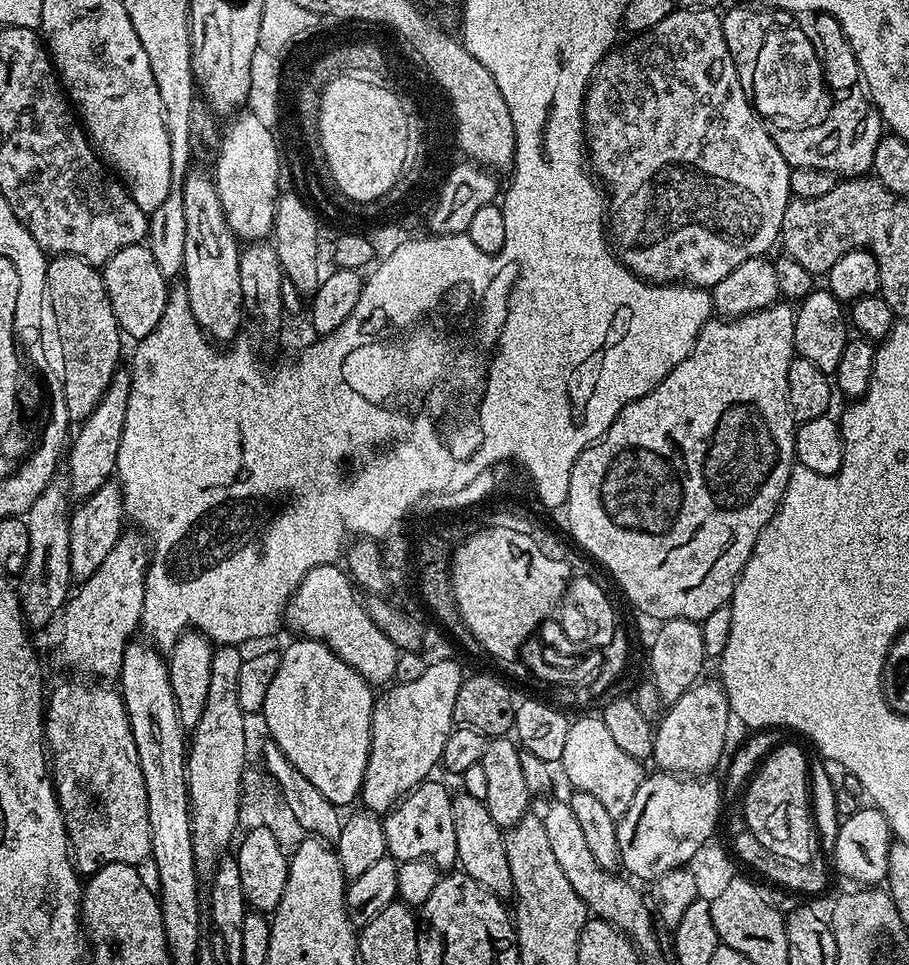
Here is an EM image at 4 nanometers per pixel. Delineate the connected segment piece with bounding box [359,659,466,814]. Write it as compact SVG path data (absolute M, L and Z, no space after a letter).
M432 660L426 674L422 674L414 682L405 684L393 683L391 687L375 697L372 706L372 741L370 754L366 762L364 784L360 788L359 799L364 800L363 807L377 814L387 813L396 807L409 792L424 783L433 775L432 772L444 759L444 743L454 727L454 702L458 698L458 690L466 678L452 660Z

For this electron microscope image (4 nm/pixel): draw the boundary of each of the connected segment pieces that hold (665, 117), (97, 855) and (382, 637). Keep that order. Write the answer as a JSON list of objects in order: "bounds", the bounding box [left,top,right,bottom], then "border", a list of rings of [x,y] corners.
[{"bounds":[584,7,792,290],"border":[[[677,7],[666,18],[662,18],[658,26],[654,26],[649,32],[633,35],[629,40],[632,40],[629,44],[621,43],[604,57],[603,62],[596,67],[596,72],[588,84],[588,93],[584,96],[586,156],[595,175],[605,185],[608,183],[613,192],[613,196],[610,196],[610,215],[606,220],[606,232],[610,237],[614,255],[641,280],[654,284],[679,282],[711,290],[715,284],[722,282],[722,278],[726,278],[726,274],[730,274],[730,270],[738,270],[742,262],[771,253],[772,244],[774,248],[779,241],[782,214],[786,214],[786,206],[792,196],[792,169],[782,158],[778,146],[774,146],[769,125],[761,119],[750,103],[749,93],[738,78],[734,58],[730,58],[730,50],[726,46],[724,21],[719,11],[710,8]]]},{"bounds":[44,678,152,874],"border":[[[72,678],[76,680],[64,680],[56,689],[51,689],[46,700],[46,711],[44,713],[44,743],[50,753],[50,775],[56,790],[56,799],[60,801],[60,811],[64,814],[64,824],[68,828],[68,846],[70,859],[80,874],[91,874],[97,872],[107,864],[130,864],[137,865],[143,860],[149,859],[152,854],[150,846],[150,814],[146,814],[146,782],[142,778],[142,766],[138,762],[138,750],[134,746],[134,734],[130,728],[124,699],[115,687],[107,688],[104,682],[89,682],[84,678]]]},{"bounds":[284,563,400,686],"border":[[[335,563],[320,564],[304,575],[302,582],[294,590],[292,597],[288,599],[288,605],[284,607],[284,620],[287,627],[289,624],[301,637],[321,640],[323,644],[328,645],[330,651],[338,654],[338,658],[342,658],[342,662],[349,664],[369,684],[373,686],[391,685],[396,679],[394,666],[398,666],[400,649],[396,648],[394,642],[390,642],[390,638],[386,638],[386,634],[382,634],[382,630],[374,624],[367,607],[362,600],[356,597],[358,588],[349,573],[343,567],[340,567],[341,569],[336,567],[340,566]]]}]

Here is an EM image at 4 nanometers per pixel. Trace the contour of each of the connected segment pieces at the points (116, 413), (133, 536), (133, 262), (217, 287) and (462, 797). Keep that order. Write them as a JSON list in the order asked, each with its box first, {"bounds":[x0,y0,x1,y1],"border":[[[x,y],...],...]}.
[{"bounds":[66,370,131,498],"border":[[[117,370],[110,378],[106,394],[102,394],[102,402],[94,406],[94,414],[87,416],[77,427],[80,429],[71,437],[70,447],[66,452],[66,475],[73,497],[83,498],[94,494],[94,490],[113,479],[118,462],[118,446],[122,446],[122,426],[126,424],[126,402],[130,402],[131,381],[131,371]]]},{"bounds":[58,530,150,678],"border":[[[136,530],[125,531],[118,538],[114,550],[106,554],[102,566],[98,566],[98,570],[94,570],[94,574],[79,585],[77,592],[75,589],[69,595],[58,623],[60,660],[76,671],[73,673],[87,674],[92,678],[119,677],[124,652],[135,637],[132,635],[141,627],[144,579],[149,559],[150,548],[145,537]]]},{"bounds":[102,243,170,341],"border":[[[147,243],[119,248],[103,264],[102,275],[121,333],[125,337],[132,336],[133,341],[146,338],[146,334],[150,334],[150,330],[158,326],[158,318],[162,318],[166,310],[170,291],[169,281],[162,274],[162,270],[158,270],[158,262],[154,262],[154,254],[148,249]]]},{"bounds":[182,166,246,342],"border":[[[200,166],[193,167],[184,179],[186,254],[182,283],[188,295],[190,310],[205,336],[216,342],[232,342],[237,339],[236,331],[240,323],[246,320],[239,278],[242,244],[226,222],[213,175],[203,170]]]},{"bounds":[453,790,514,898],"border":[[[460,790],[453,795],[454,840],[458,842],[456,864],[459,871],[465,872],[474,882],[486,886],[490,894],[508,898],[514,892],[514,878],[510,874],[510,861],[506,858],[506,842],[504,832],[490,818],[490,810],[483,800],[470,798],[470,794]]]}]

